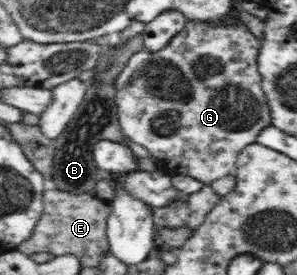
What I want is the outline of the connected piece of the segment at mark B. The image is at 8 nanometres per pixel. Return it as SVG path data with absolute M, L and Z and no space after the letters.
M143 33L131 37L129 41L121 45L111 45L103 49L101 59L97 66L94 67L92 81L87 82L88 86L80 101L73 119L69 121L63 133L53 139L54 162L51 167L52 180L55 187L61 191L71 194L93 194L95 184L101 177L102 173L95 166L93 149L95 143L101 140L113 140L117 143L124 144L125 137L120 129L117 106L115 103L115 79L123 71L123 67L129 62L129 59L139 51L144 49Z

